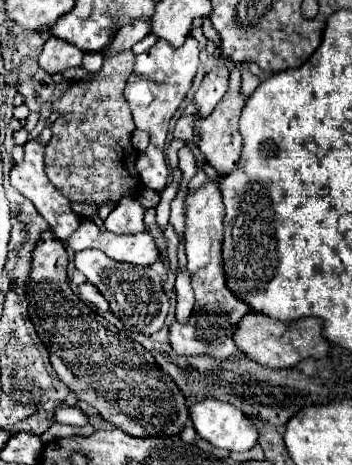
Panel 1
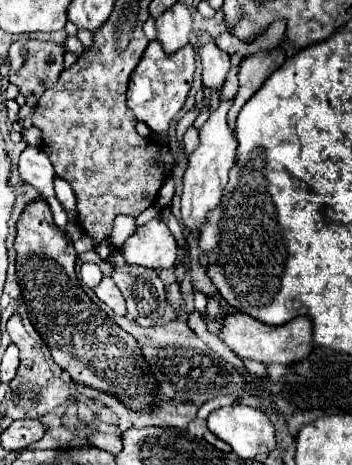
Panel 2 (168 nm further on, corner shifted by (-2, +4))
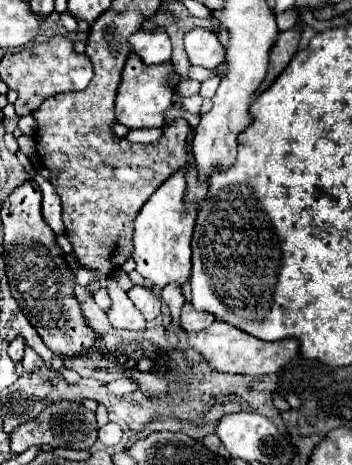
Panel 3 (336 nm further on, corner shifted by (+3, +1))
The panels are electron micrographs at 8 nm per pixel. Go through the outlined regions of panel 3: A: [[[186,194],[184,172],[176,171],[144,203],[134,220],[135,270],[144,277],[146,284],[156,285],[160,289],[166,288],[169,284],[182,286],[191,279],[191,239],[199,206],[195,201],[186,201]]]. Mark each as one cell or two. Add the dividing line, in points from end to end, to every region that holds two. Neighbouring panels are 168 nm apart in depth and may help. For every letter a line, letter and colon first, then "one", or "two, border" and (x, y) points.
A: one

